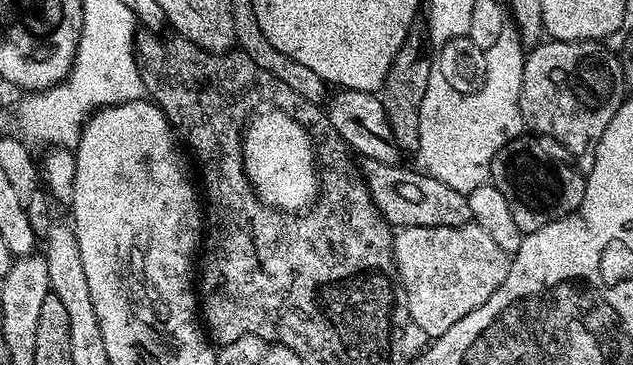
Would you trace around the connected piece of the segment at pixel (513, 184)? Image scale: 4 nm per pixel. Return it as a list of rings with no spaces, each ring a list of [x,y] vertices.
[[[523,136],[513,139],[493,156],[490,180],[490,185],[505,196],[513,220],[523,235],[537,232],[537,228],[545,228],[545,224],[553,224],[553,220],[572,214],[581,204],[587,187],[586,177],[574,165],[542,158],[525,139]]]

